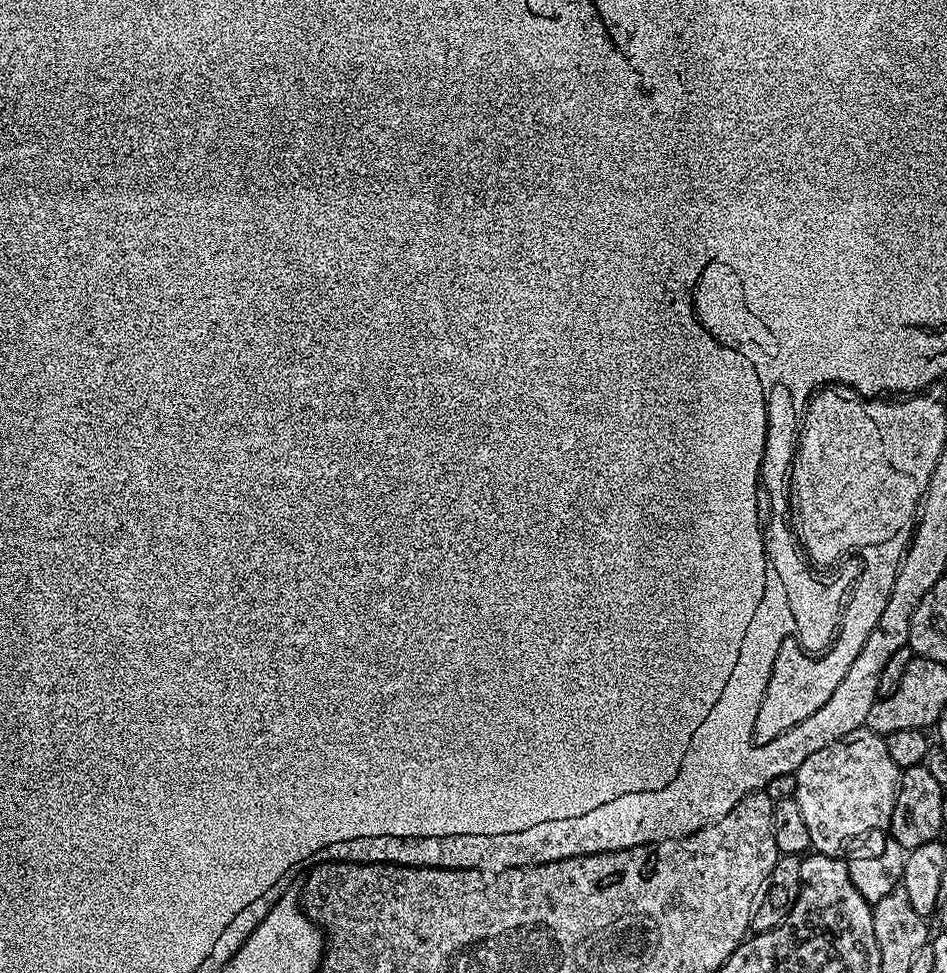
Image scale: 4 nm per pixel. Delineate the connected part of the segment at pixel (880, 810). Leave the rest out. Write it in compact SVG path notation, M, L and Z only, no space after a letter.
M865 726L850 730L838 742L830 742L826 750L810 754L794 773L794 799L817 853L839 857L847 840L887 829L891 822L901 769L890 758L884 736L870 729Z

